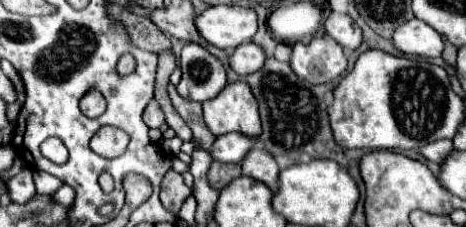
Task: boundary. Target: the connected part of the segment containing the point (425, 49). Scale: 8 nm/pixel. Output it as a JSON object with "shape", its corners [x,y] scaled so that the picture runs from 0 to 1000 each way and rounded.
{"shape":[[[882,84],[878,101],[852,119],[852,137],[843,145],[843,189],[869,242],[895,242],[916,260],[942,251],[951,225],[951,163],[899,84]]]}

